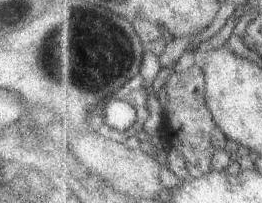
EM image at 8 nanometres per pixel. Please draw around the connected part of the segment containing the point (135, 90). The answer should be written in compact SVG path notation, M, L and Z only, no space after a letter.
M136 76L125 86L118 88L112 97L131 103L137 111L136 123L127 129L128 133L126 131L111 133L114 135L113 139L122 142L128 137L136 136L141 129L144 129L146 120L150 117L150 110L148 109L149 89L146 80L142 76Z

